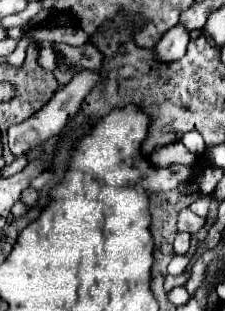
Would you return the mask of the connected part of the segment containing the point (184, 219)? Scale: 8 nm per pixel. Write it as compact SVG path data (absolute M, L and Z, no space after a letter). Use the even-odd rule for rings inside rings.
M183 208L177 214L177 228L179 232L189 232L189 234L197 234L205 224L205 218L199 218L197 214L193 214L189 208Z

